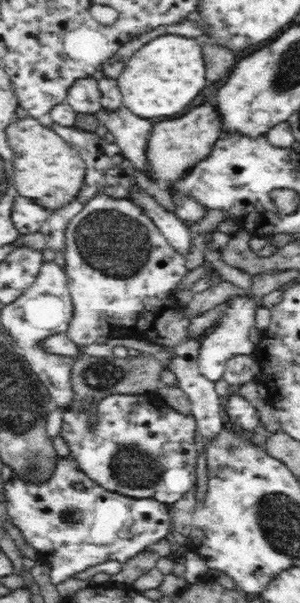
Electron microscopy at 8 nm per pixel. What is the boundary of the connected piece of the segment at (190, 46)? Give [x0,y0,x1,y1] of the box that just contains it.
[117,34,205,119]

